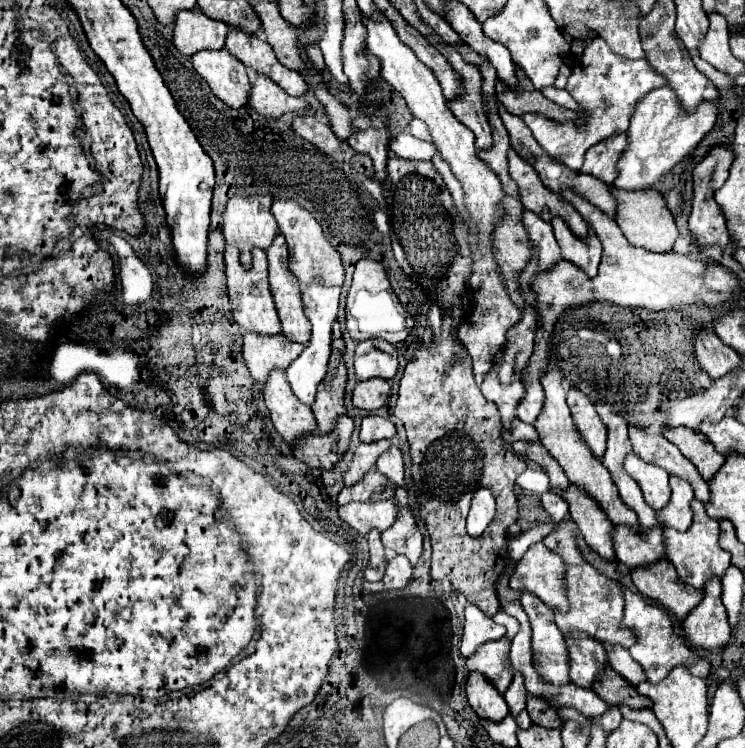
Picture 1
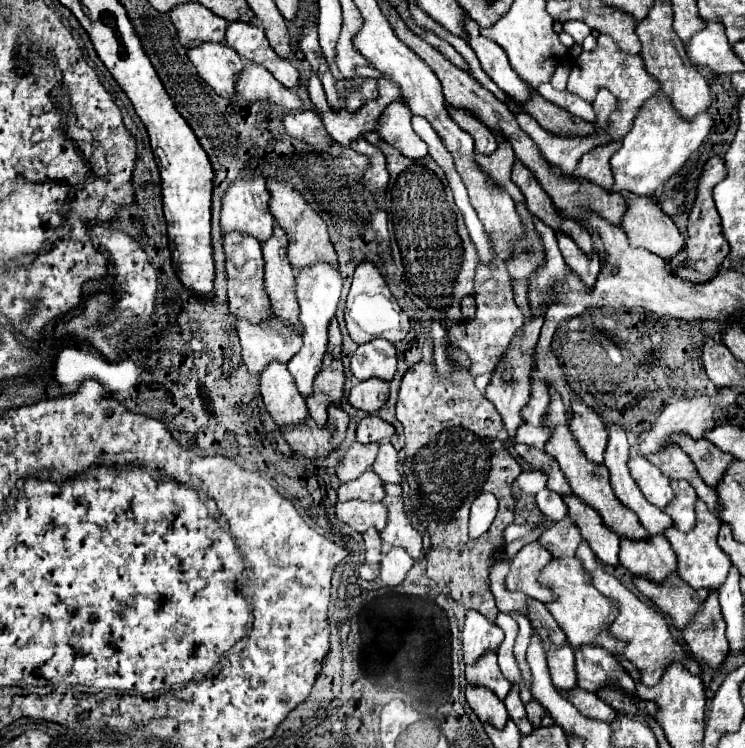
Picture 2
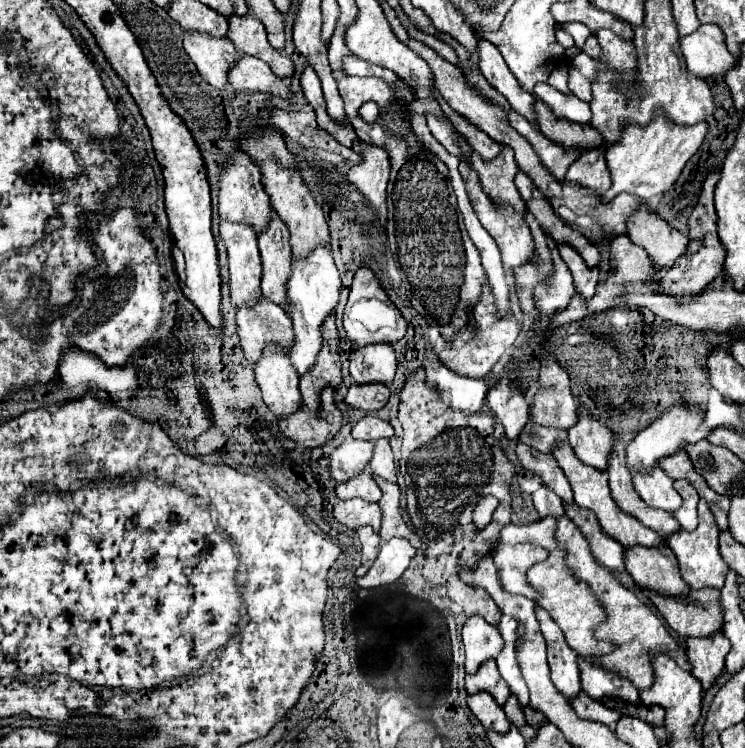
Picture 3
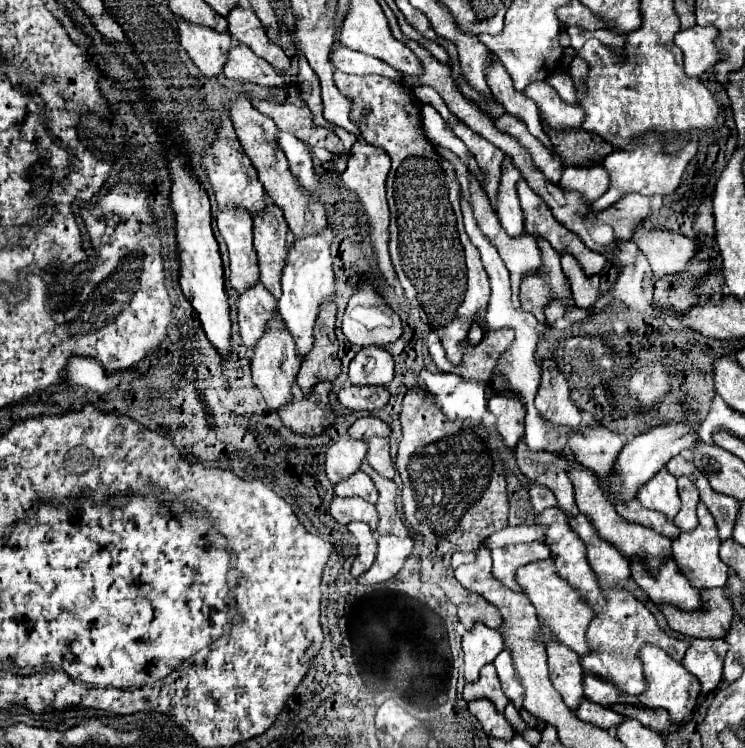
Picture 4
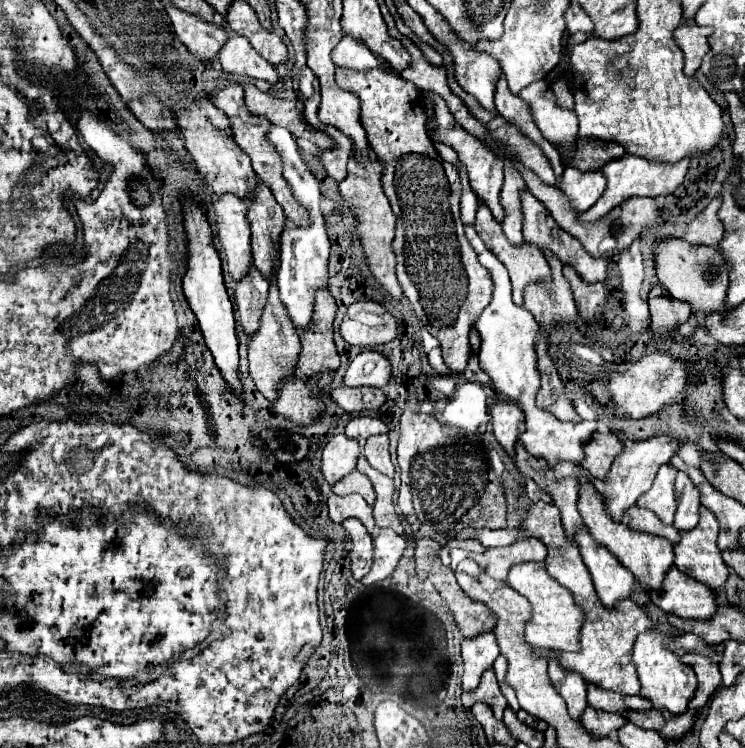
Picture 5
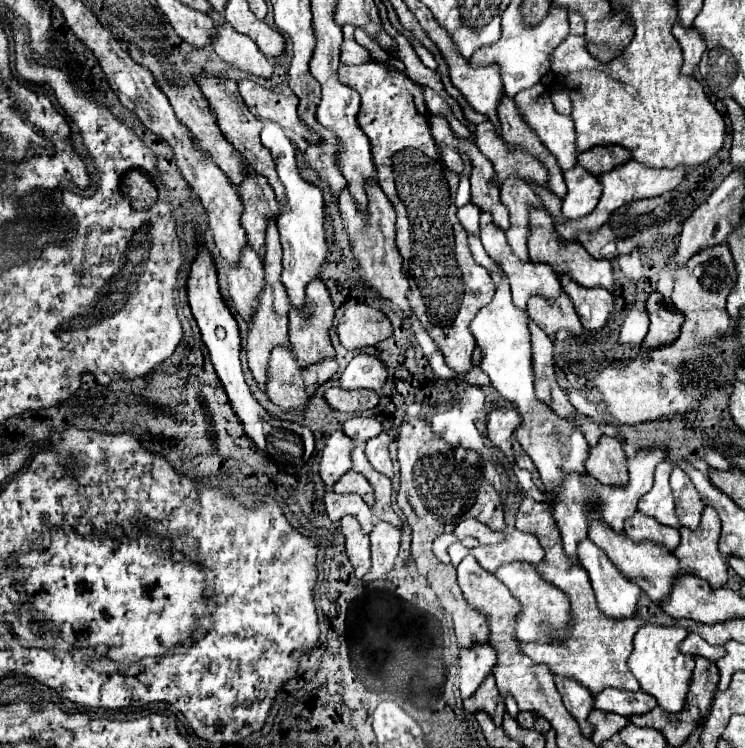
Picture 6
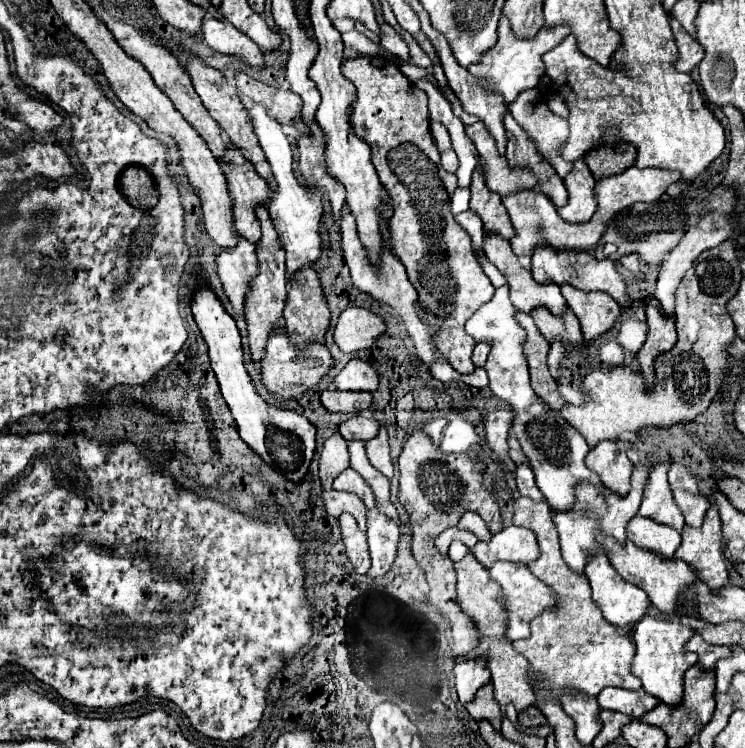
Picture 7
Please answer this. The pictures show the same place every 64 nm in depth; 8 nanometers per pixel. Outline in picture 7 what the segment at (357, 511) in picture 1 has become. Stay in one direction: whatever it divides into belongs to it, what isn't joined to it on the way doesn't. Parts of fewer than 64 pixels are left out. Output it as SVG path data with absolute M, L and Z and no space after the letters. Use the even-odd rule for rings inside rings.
M328 490L322 494L324 498L324 506L326 506L326 512L334 518L338 518L340 514L348 512L356 518L360 530L366 532L366 506L364 502L356 496L356 494L350 494L350 492L336 492L336 490Z

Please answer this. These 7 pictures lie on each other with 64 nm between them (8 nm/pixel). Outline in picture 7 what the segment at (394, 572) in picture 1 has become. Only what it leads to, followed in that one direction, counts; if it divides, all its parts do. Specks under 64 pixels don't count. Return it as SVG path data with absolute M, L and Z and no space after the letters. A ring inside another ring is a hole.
M376 510L368 512L368 544L370 544L370 556L372 556L372 568L368 570L370 578L384 576L394 558L396 558L396 546L400 528L396 522L388 520Z

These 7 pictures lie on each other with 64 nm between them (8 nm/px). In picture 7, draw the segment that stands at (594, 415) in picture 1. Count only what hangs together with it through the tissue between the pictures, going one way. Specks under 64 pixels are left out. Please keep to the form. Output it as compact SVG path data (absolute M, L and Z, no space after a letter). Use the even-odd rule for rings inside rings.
M602 440L596 448L592 448L586 456L586 466L596 472L606 488L612 492L626 496L630 490L630 474L632 462L626 456L624 442Z

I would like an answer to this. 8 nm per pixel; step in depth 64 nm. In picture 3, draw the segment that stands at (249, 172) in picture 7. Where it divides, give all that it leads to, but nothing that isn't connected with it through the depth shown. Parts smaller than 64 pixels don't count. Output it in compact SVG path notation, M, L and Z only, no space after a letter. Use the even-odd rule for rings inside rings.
M272 214L270 226L266 232L258 234L258 246L262 256L262 294L266 300L278 304L280 308L288 308L286 284L292 272L292 254L288 244L288 228L280 222L276 214Z

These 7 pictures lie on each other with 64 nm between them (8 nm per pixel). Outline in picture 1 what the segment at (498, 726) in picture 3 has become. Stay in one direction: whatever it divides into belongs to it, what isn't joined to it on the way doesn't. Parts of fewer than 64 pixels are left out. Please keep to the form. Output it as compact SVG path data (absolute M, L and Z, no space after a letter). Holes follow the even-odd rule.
M470 672L466 694L470 706L476 710L480 718L488 720L504 720L508 714L508 704L504 696L494 688L494 684L480 672Z

